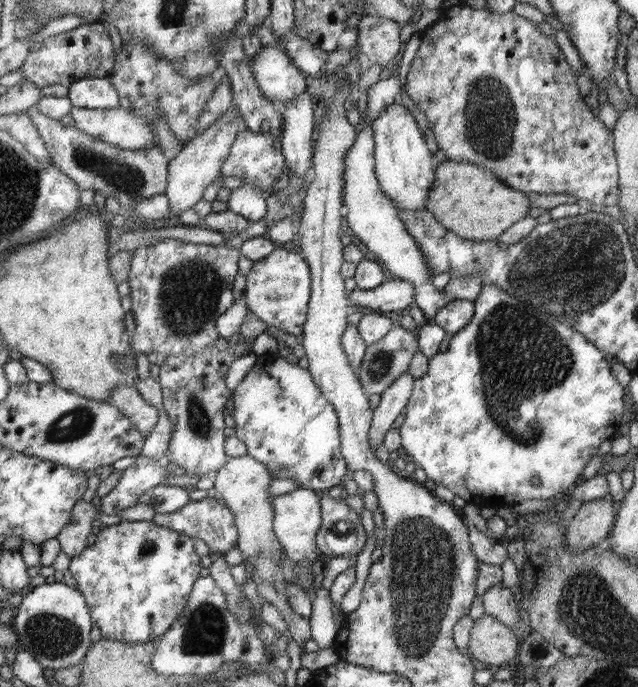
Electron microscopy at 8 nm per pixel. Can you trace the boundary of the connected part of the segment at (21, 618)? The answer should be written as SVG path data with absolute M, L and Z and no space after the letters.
M60 582L44 583L34 587L24 596L18 612L14 616L14 628L19 635L19 648L27 650L44 669L68 668L79 665L90 648L90 628L92 628L91 610L78 589Z

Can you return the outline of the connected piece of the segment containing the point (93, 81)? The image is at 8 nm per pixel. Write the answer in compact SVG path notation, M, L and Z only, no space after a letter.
M108 77L83 78L69 86L68 96L73 106L83 109L108 110L119 106L117 90Z

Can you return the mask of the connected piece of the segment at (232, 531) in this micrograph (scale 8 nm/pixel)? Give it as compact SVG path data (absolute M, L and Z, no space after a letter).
M204 498L198 502L186 504L182 510L172 512L172 514L156 513L154 523L162 527L170 527L171 530L178 531L191 538L203 540L211 552L226 553L238 545L238 530L234 524L232 512L218 498Z

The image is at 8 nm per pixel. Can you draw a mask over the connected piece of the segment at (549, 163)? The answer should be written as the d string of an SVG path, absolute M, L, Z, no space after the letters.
M458 5L452 8L441 9L440 17L432 26L428 26L424 32L420 33L420 48L416 57L412 61L412 66L407 74L406 94L414 101L420 112L424 112L430 132L436 137L436 142L440 150L444 150L447 160L454 162L468 162L476 166L483 167L484 170L491 171L498 178L502 179L508 186L527 194L569 194L578 200L588 201L597 206L614 206L618 204L618 171L616 168L616 158L614 158L615 144L612 144L612 132L602 124L600 120L594 118L590 112L590 106L582 100L582 94L576 84L576 72L574 68L564 60L562 52L558 50L556 42L542 34L534 22L514 14L513 11L498 14L484 10L474 10L470 6Z

